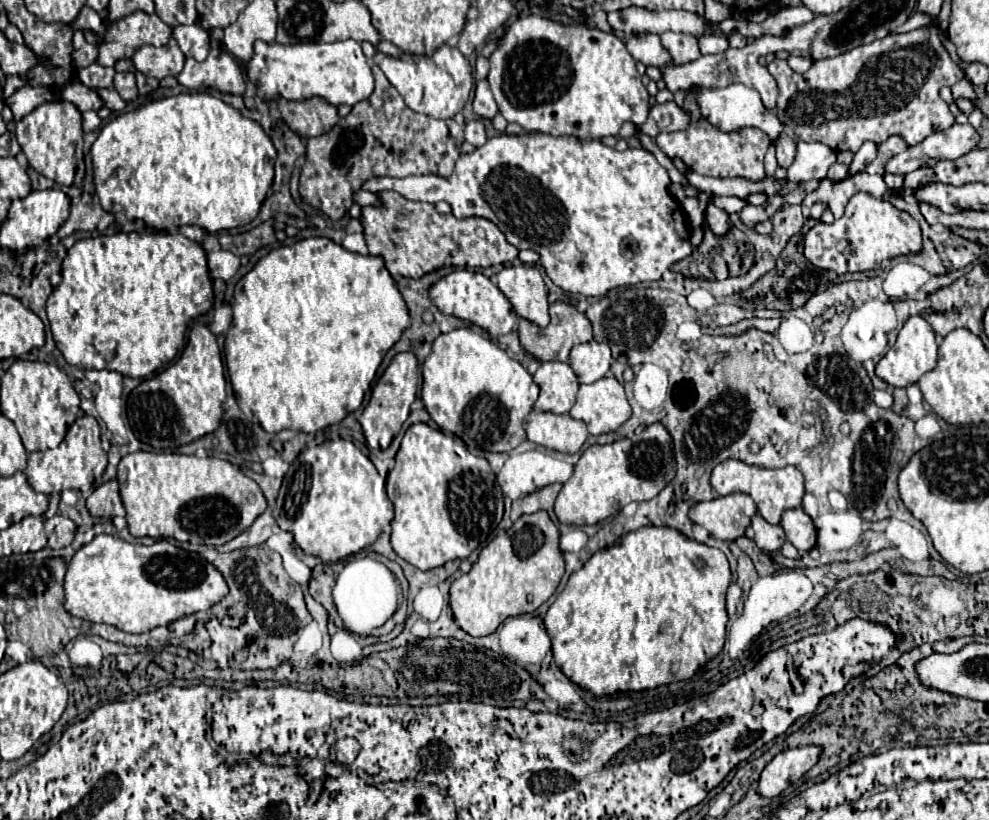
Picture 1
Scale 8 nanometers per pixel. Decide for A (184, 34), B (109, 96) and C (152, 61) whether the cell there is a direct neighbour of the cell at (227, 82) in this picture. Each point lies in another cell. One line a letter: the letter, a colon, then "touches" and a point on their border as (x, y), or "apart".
A: touches (205, 58)
B: apart
C: touches (183, 66)

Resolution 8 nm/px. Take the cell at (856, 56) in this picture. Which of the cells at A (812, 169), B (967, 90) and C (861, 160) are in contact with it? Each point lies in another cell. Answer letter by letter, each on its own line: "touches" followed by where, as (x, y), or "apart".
A: touches (817, 141)
B: touches (956, 82)
C: touches (866, 141)

